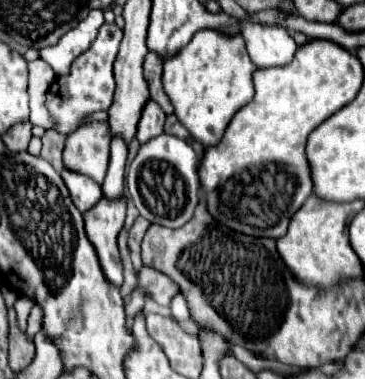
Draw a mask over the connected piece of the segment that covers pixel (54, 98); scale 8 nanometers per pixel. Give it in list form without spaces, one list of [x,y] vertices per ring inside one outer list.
[[[101,25],[99,35],[91,43],[91,47],[81,53],[67,75],[55,77],[49,91],[45,93],[45,107],[49,111],[49,117],[53,119],[53,129],[61,135],[69,135],[79,127],[79,123],[95,113],[95,111],[107,111],[113,103],[115,93],[115,79],[113,79],[113,61],[119,51],[123,31],[117,25]]]

